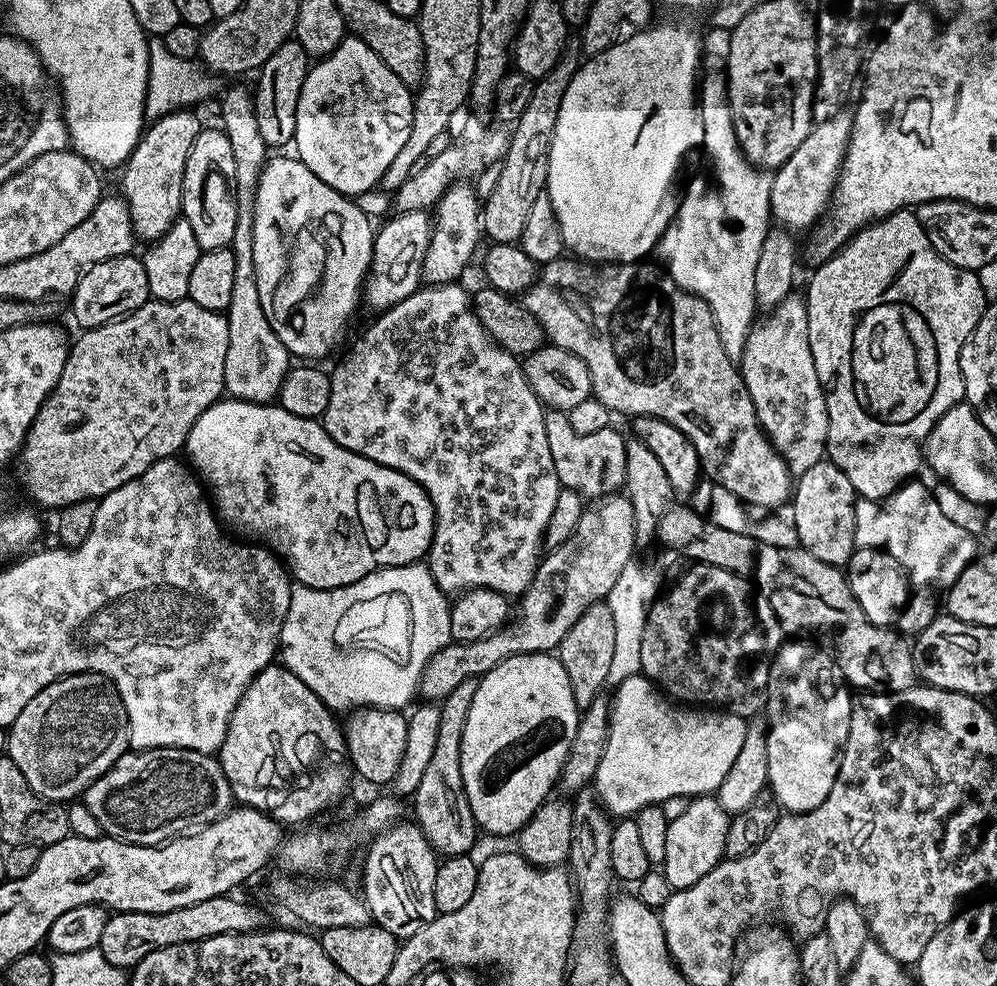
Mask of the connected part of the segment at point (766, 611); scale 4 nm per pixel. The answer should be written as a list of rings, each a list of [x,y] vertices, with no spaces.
[[[692,562],[687,567],[672,585],[668,584],[656,596],[648,609],[640,671],[677,702],[688,706],[711,706],[745,718],[755,717],[752,715],[765,707],[772,659],[786,633],[780,629],[768,600],[762,598],[743,576],[709,564]]]

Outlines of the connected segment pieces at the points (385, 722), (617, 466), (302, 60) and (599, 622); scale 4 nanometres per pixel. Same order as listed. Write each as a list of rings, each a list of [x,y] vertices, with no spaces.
[[[358,708],[349,711],[347,716],[348,721],[343,721],[342,729],[351,771],[355,775],[357,772],[368,784],[391,785],[406,748],[408,716],[395,708]]]
[[[555,410],[545,411],[546,442],[550,442],[550,458],[554,458],[554,470],[561,488],[569,488],[595,502],[603,497],[619,493],[626,474],[626,440],[612,426],[594,430],[594,434],[578,434],[570,426],[568,414]]]
[[[295,38],[287,40],[258,70],[255,77],[256,88],[254,87],[254,99],[256,102],[256,117],[258,118],[258,130],[262,134],[265,144],[291,145],[296,138],[296,115],[298,114],[298,98],[302,90],[302,82],[306,82],[310,58],[306,50]]]
[[[607,602],[592,604],[570,626],[570,634],[562,638],[558,655],[562,662],[562,670],[566,670],[566,678],[570,678],[570,690],[574,694],[577,708],[583,710],[596,701],[597,696],[605,691],[607,674],[614,651],[614,617]]]

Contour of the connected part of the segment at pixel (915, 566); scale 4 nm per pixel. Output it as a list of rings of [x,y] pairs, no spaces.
[[[905,482],[896,492],[879,502],[857,499],[856,535],[857,548],[881,548],[904,567],[909,581],[916,586],[949,586],[955,583],[969,563],[976,559],[977,537],[942,514],[933,489],[917,482]]]

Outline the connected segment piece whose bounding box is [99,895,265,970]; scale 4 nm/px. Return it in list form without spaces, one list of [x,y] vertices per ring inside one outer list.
[[[231,895],[206,898],[194,906],[182,906],[169,912],[118,912],[109,915],[106,930],[102,930],[100,950],[106,961],[115,967],[131,970],[146,954],[159,948],[198,942],[227,932],[255,932],[263,929],[264,912],[252,904],[232,900]]]

